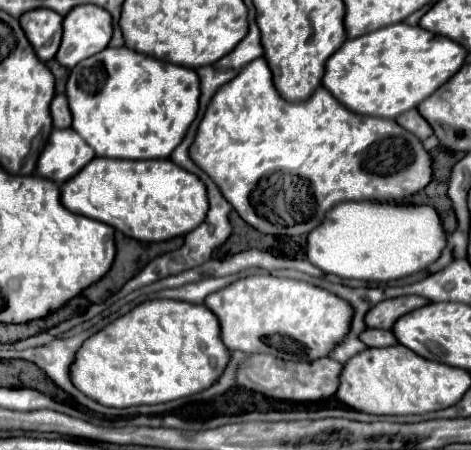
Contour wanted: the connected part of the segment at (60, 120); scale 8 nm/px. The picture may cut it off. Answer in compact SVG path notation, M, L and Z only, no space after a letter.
M64 94L54 96L54 100L50 104L50 114L52 114L54 128L70 128L72 116L70 116L70 108L68 108L68 102L66 102Z

